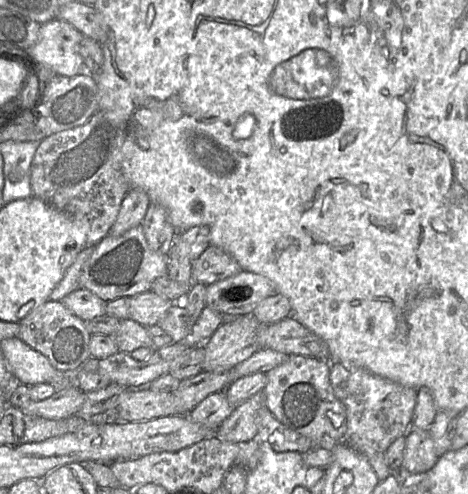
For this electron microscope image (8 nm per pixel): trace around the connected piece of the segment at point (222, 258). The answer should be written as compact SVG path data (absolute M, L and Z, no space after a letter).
M210 245L193 261L191 278L193 283L212 284L241 272L237 261L221 248Z

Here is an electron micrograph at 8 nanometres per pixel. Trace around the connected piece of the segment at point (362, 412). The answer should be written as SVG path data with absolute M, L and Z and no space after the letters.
M332 362L330 383L335 396L344 404L347 412L347 430L344 436L346 444L361 453L386 452L392 442L406 436L411 427L418 390L377 376L363 368L350 366L341 362Z

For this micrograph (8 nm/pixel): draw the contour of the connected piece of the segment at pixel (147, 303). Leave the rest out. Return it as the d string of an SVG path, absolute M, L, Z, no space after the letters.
M147 291L131 296L129 300L129 316L126 319L134 320L146 327L154 326L164 317L173 302L167 300L154 292Z

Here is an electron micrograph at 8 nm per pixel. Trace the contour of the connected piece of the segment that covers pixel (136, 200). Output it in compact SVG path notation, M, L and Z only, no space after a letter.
M130 188L125 195L117 218L108 235L120 236L129 229L139 225L150 205L149 196L139 188Z

